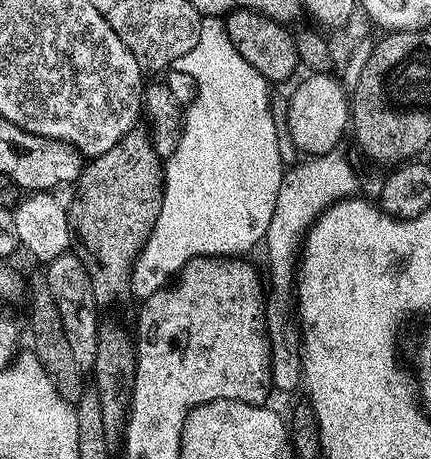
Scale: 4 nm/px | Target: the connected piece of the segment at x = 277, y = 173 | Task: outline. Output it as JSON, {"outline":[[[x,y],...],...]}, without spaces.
{"outline":[[[201,18],[197,45],[193,45],[185,57],[177,57],[173,67],[181,73],[189,73],[196,81],[198,92],[186,108],[176,151],[165,160],[161,213],[157,213],[157,221],[131,274],[131,295],[139,301],[162,291],[190,259],[200,255],[239,257],[247,253],[243,251],[258,248],[269,229],[285,172],[283,155],[279,152],[281,127],[275,124],[275,115],[271,112],[272,88],[267,79],[261,77],[237,49],[233,49],[233,41],[227,36],[227,24],[222,18]]]}

